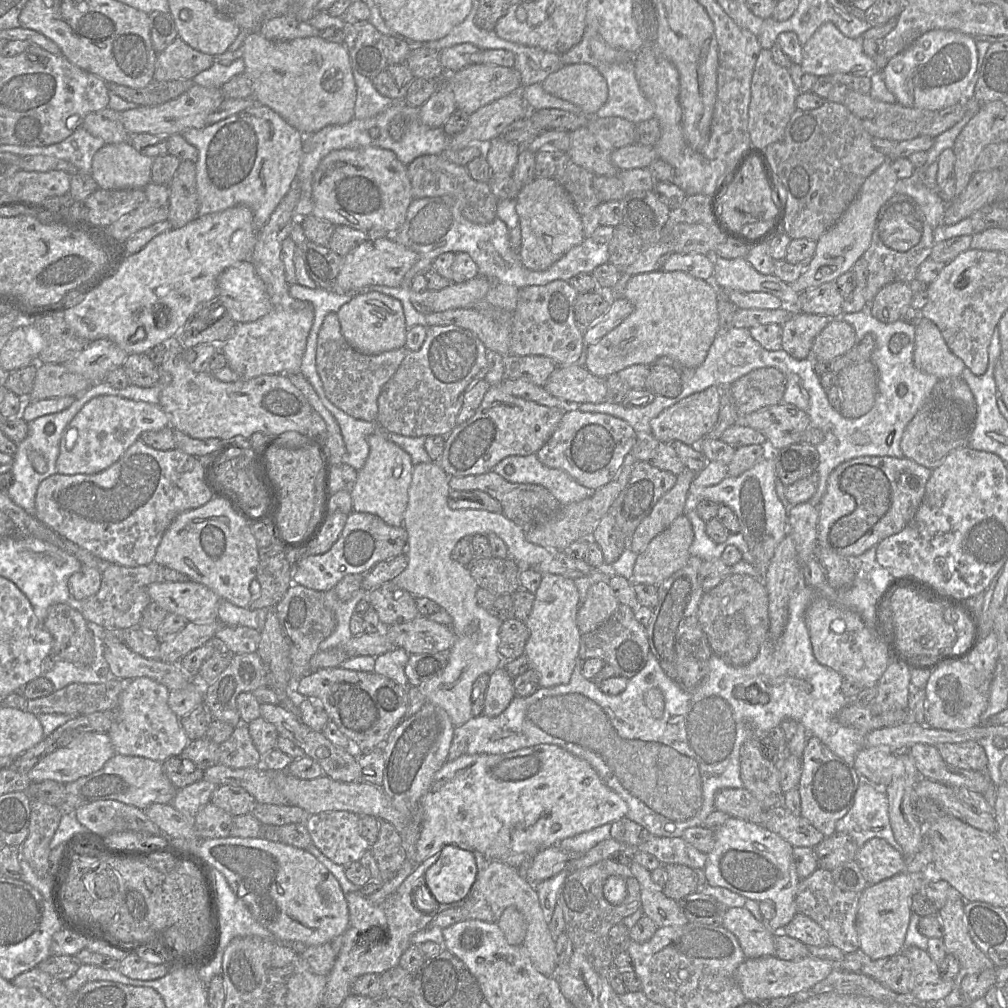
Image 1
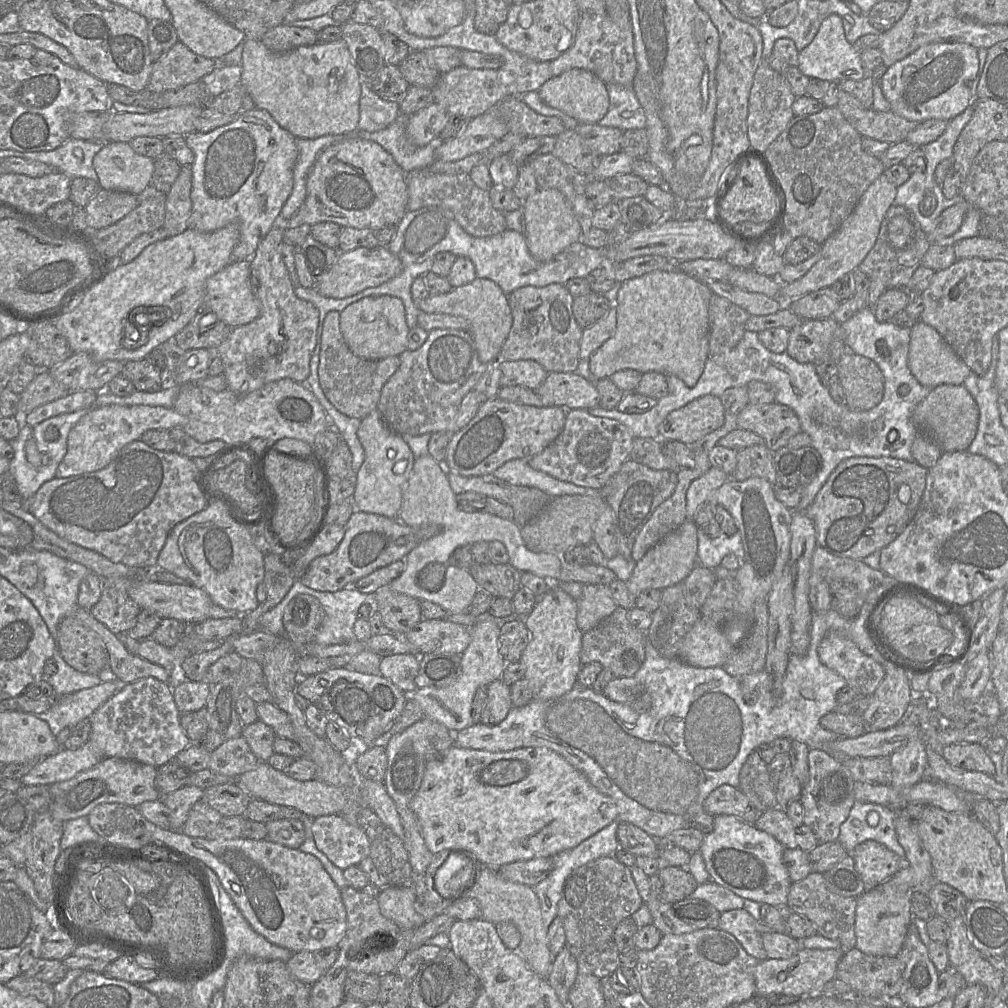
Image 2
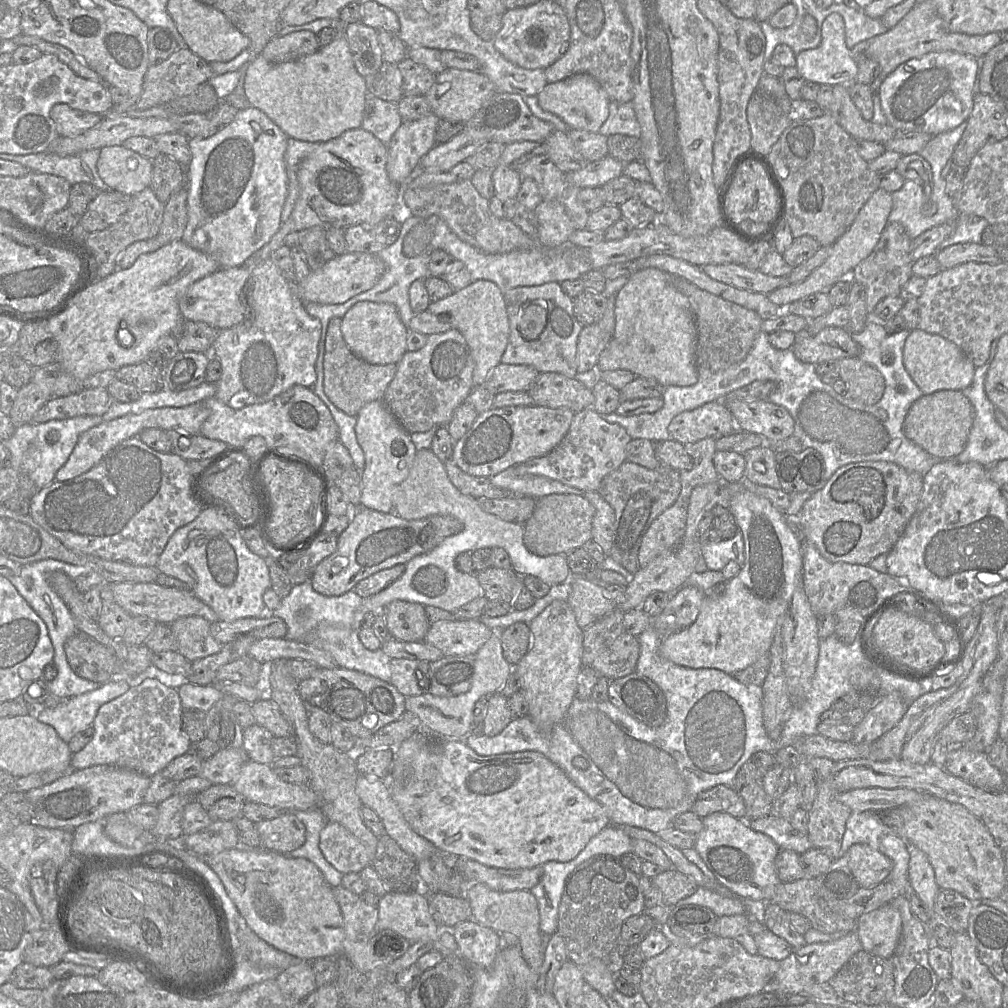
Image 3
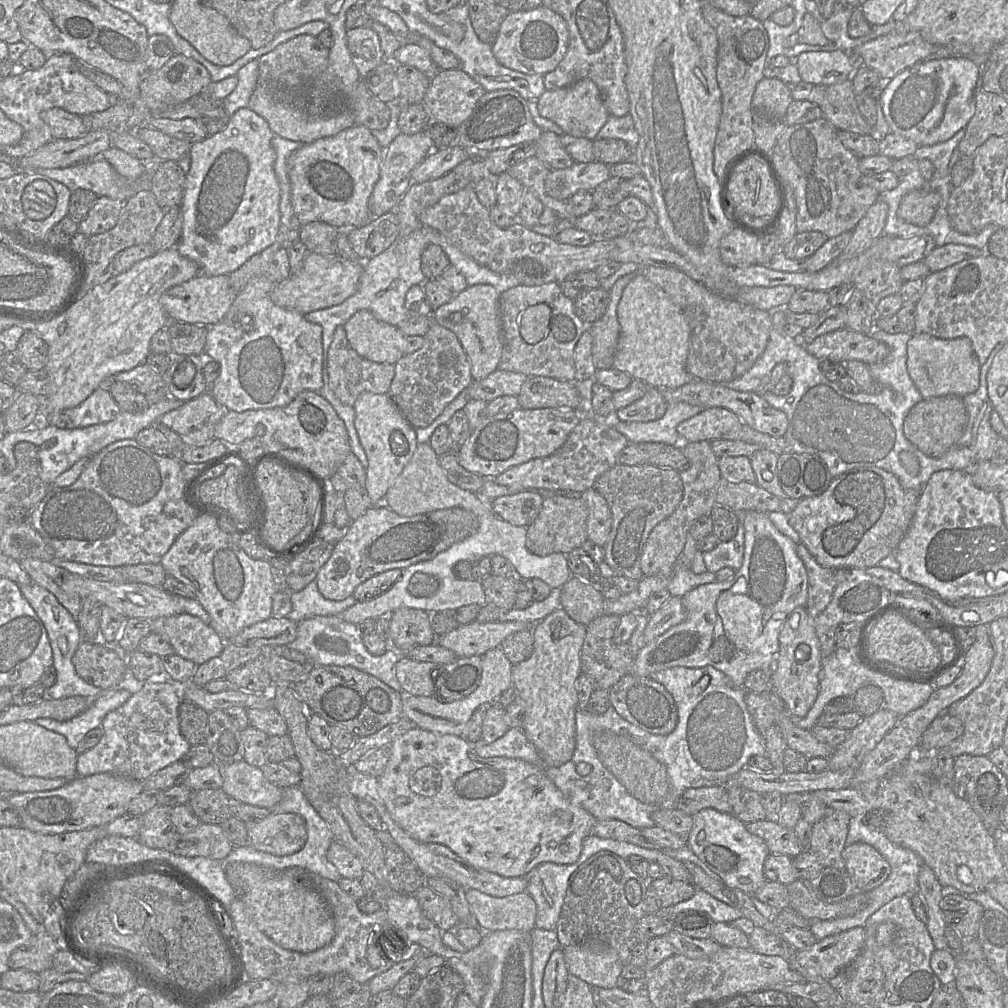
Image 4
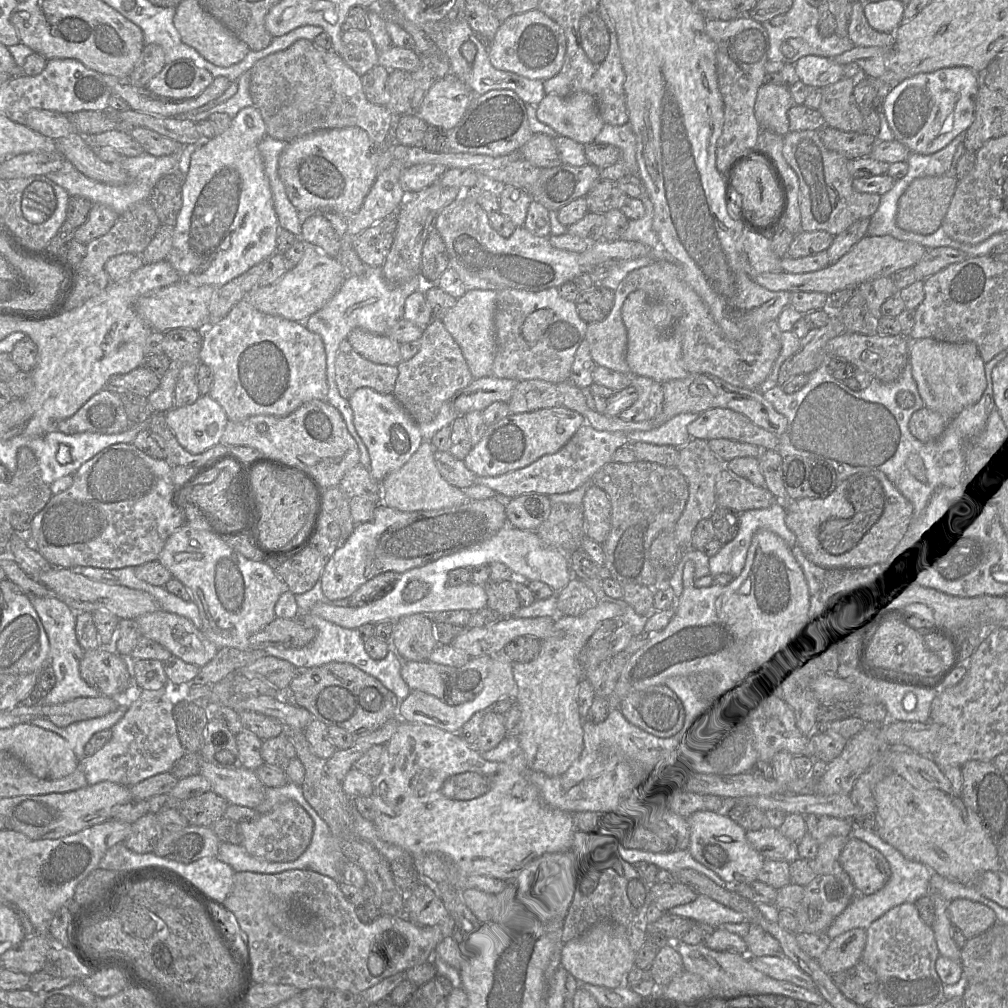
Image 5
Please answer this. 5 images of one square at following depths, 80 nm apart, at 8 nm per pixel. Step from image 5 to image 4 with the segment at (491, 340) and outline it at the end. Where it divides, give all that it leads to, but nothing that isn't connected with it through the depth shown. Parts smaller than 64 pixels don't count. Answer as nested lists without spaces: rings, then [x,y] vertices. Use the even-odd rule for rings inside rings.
[[[475,284],[457,293],[447,303],[432,311],[433,320],[453,331],[464,348],[474,381],[485,379],[498,369],[502,355],[502,322],[499,292],[490,284]]]

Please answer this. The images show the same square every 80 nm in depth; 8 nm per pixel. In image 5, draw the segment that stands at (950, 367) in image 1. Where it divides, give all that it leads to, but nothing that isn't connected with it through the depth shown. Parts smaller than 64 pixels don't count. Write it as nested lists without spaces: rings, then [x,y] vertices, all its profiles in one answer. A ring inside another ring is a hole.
[[[932,338],[912,341],[910,364],[925,407],[950,420],[964,408],[976,404],[987,386],[985,362],[972,342],[947,343]]]

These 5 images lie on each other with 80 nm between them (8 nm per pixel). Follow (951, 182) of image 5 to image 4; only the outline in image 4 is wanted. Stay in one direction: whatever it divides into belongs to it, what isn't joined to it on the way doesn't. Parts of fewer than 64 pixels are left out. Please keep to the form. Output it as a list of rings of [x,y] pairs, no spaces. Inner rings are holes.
[[[912,190],[901,199],[898,216],[905,222],[916,225],[928,225],[939,206],[940,195],[933,191]]]

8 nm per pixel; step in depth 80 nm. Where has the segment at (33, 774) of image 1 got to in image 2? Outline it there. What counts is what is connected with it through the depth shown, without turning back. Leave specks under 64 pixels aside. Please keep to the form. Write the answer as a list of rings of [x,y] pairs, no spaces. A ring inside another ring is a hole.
[[[89,740],[76,750],[61,748],[40,760],[20,781],[23,786],[51,785],[69,780],[96,766],[103,755],[89,746]]]

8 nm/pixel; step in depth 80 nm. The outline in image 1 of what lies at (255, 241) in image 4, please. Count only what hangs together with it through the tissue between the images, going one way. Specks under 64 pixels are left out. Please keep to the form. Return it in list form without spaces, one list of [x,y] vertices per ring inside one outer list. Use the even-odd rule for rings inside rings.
[[[260,104],[203,128],[188,129],[182,136],[198,150],[195,163],[198,215],[245,205],[252,210],[258,231],[296,180],[305,137],[274,110]]]

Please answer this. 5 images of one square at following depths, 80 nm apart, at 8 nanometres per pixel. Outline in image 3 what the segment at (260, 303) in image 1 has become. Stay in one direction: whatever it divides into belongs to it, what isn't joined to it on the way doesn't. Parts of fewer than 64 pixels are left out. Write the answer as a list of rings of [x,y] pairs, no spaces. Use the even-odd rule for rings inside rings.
[[[246,265],[219,268],[194,282],[180,300],[180,311],[185,320],[205,322],[218,329],[226,329],[246,321],[250,311],[246,302],[245,286],[250,275]]]

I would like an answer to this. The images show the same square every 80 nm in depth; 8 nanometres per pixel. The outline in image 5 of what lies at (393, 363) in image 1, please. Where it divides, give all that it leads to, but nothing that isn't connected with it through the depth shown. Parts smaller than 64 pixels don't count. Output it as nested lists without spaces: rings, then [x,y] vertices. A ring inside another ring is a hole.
[[[346,338],[336,353],[335,381],[340,395],[349,400],[359,388],[371,388],[381,394],[392,394],[398,368],[373,363],[363,358]]]

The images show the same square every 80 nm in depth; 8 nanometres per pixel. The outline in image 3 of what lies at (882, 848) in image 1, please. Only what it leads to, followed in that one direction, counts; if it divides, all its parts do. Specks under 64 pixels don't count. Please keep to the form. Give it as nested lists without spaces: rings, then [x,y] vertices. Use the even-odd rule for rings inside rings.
[[[853,844],[845,855],[861,888],[873,888],[887,881],[894,868],[890,858],[868,844]]]

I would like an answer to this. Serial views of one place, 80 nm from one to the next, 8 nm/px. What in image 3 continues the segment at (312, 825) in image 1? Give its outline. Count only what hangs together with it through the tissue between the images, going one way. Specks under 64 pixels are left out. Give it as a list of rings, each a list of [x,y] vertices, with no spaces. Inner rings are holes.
[[[327,822],[320,832],[319,848],[326,860],[342,874],[360,873],[370,865],[364,844],[336,822]]]

